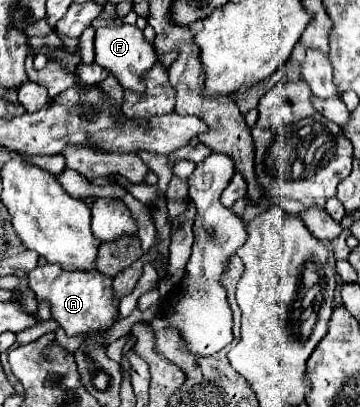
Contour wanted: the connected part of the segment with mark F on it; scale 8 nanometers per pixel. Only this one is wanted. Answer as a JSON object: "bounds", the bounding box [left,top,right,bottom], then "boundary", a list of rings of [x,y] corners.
{"bounds":[95,24,157,96],"boundary":[[[121,24],[121,26],[103,26],[95,30],[95,64],[101,68],[111,70],[111,74],[117,78],[119,86],[123,90],[137,92],[139,96],[145,94],[143,76],[153,68],[157,62],[157,54],[153,46],[143,38],[143,32],[133,24]]]}

